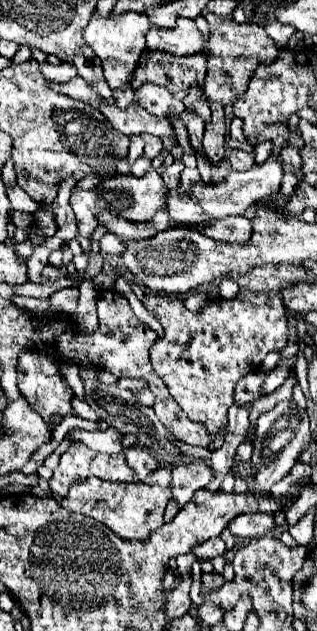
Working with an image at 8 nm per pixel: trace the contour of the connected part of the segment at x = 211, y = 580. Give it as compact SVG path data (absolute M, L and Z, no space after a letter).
M205 573L203 575L203 591L215 591L221 583L225 583L225 579L221 575L213 575L213 573Z

